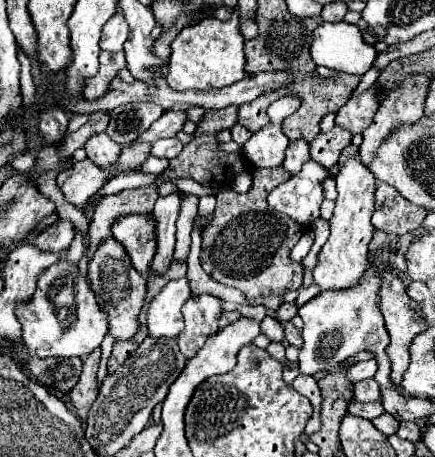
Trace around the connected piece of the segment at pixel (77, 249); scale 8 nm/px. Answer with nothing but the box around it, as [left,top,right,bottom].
[60,232,84,264]

